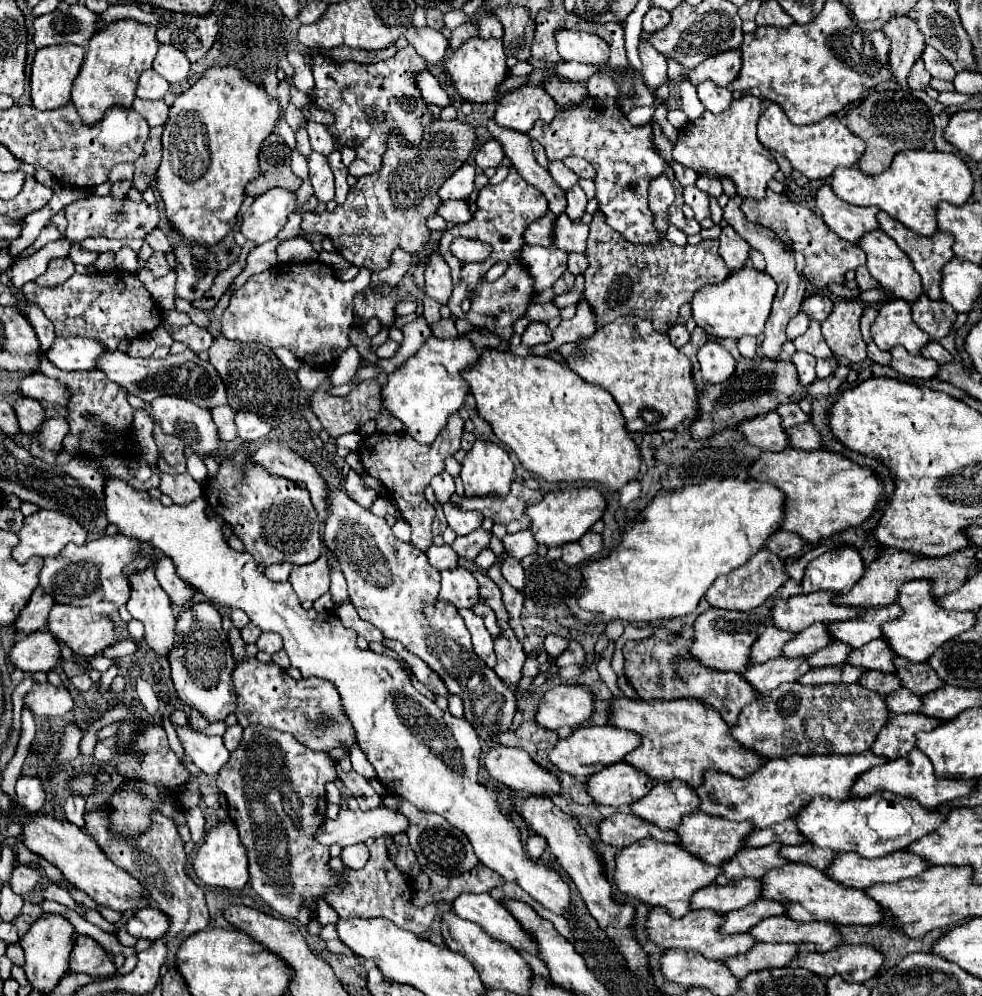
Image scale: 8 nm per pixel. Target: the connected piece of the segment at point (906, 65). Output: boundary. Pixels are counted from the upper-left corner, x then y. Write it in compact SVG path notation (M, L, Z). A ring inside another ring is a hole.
M893 17L883 27L887 39L891 39L889 63L895 81L905 81L915 61L923 55L925 37L911 17Z

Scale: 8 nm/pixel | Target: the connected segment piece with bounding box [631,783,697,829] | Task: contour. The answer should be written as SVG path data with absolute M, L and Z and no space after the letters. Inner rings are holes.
M655 783L645 797L631 805L631 811L639 819L645 819L659 829L673 829L677 823L681 823L681 817L685 813L697 811L697 795L693 795L691 803L681 805L677 803L671 783Z

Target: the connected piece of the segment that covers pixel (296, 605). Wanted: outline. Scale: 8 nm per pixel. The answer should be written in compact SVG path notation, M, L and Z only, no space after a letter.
M105 477L105 515L107 521L119 527L119 533L125 533L127 537L141 539L145 543L153 543L157 551L163 555L171 557L177 565L177 575L181 579L189 581L193 587L197 587L201 593L205 593L213 603L219 607L229 607L229 609L243 609L251 623L261 627L261 631L273 631L283 637L285 651L291 659L291 665L301 671L301 675L307 677L319 677L327 679L337 687L337 693L341 697L341 707L347 719L351 721L355 733L357 733L357 743L361 751L365 753L367 761L373 765L377 779L391 791L407 801L411 801L419 811L425 813L437 813L445 817L453 827L463 831L469 839L469 843L475 849L475 855L483 865L489 869L497 871L503 875L505 881L515 881L521 889L525 889L535 901L539 901L543 907L567 915L569 913L569 885L555 873L553 869L535 863L527 857L521 845L519 829L513 827L511 819L507 819L499 811L497 797L491 789L479 785L477 781L477 771L479 771L479 755L481 755L481 745L475 729L467 723L467 719L457 719L449 711L443 711L431 701L429 697L421 695L407 673L401 669L399 661L375 653L375 651L361 651L357 647L357 637L355 631L349 631L343 627L343 623L337 619L333 613L317 613L315 609L305 611L291 587L289 581L275 583L265 579L263 573L257 571L257 563L253 563L253 557L249 553L237 553L233 551L227 541L223 539L221 533L221 523L223 519L215 515L213 519L205 517L205 499L199 497L193 503L181 507L181 505L171 505L163 507L159 499L151 499L147 491L133 489L127 481L119 477Z

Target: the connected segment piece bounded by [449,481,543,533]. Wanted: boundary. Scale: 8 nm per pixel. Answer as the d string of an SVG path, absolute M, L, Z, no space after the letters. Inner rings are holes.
M513 481L507 495L463 497L453 493L449 501L465 511L481 511L485 517L491 517L495 523L503 523L507 527L507 533L517 533L531 525L529 517L525 515L525 509L541 501L541 497L543 497L541 491L533 491L525 483Z

